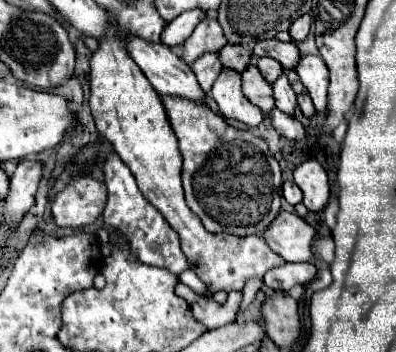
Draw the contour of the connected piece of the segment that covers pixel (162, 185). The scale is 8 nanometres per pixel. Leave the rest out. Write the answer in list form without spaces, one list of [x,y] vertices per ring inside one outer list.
[[[109,33],[107,39],[99,43],[99,49],[93,53],[89,81],[89,105],[99,133],[113,145],[121,161],[131,169],[145,199],[153,207],[157,207],[167,223],[173,227],[173,231],[177,231],[181,251],[187,255],[189,267],[207,285],[209,293],[239,291],[249,277],[263,277],[269,269],[285,263],[267,247],[263,237],[237,237],[229,233],[213,235],[199,223],[199,219],[195,219],[195,215],[191,215],[183,199],[183,159],[179,155],[179,145],[175,133],[171,131],[167,113],[161,107],[163,103],[159,99],[159,93],[151,87],[143,71],[127,55],[123,41],[113,33]]]

